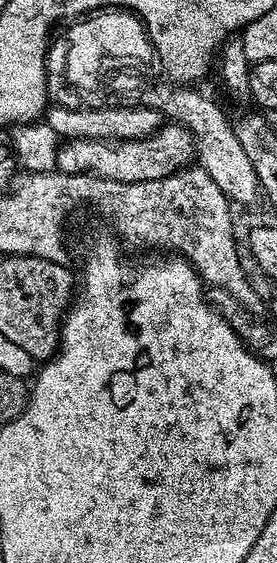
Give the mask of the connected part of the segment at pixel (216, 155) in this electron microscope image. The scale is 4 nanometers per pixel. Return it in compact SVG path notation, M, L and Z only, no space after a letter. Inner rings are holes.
M165 83L161 85L163 100L156 108L170 122L186 126L193 132L195 153L199 158L200 168L215 179L215 183L229 198L230 202L249 205L259 197L259 186L255 167L251 167L251 159L247 159L247 151L239 147L239 135L233 130L234 122L225 118L225 113L209 97L200 93L200 88L182 85L180 83Z

